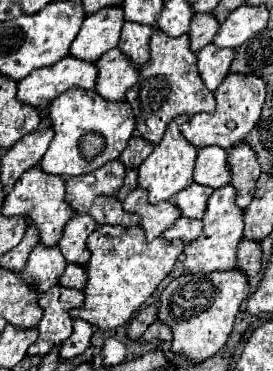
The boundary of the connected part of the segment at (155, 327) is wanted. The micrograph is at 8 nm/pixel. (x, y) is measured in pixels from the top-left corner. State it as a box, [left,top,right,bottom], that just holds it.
[142,322,172,342]

